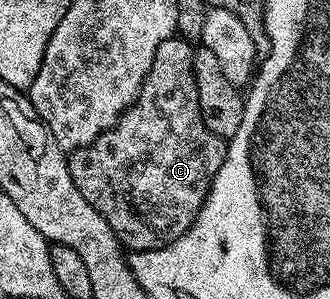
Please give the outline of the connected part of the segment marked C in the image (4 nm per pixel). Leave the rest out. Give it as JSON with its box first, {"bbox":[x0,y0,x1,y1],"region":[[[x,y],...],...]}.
{"bbox":[68,35,227,251],"region":[[[175,35],[164,39],[164,43],[160,43],[160,47],[156,47],[156,59],[152,59],[152,67],[144,79],[137,99],[122,112],[122,118],[108,131],[101,133],[91,145],[83,149],[73,150],[68,157],[72,183],[76,183],[80,195],[84,195],[84,199],[88,199],[88,203],[92,203],[92,207],[96,207],[96,211],[100,211],[100,215],[104,215],[108,227],[112,227],[112,231],[118,236],[120,244],[130,251],[159,249],[165,245],[171,245],[173,241],[180,239],[180,235],[187,233],[190,229],[190,224],[198,218],[202,204],[206,202],[210,185],[216,179],[216,175],[226,158],[227,142],[221,137],[212,135],[212,131],[208,131],[208,127],[204,127],[204,119],[200,115],[200,99],[196,95],[196,81],[192,71],[194,50],[195,46],[180,36]]]}

